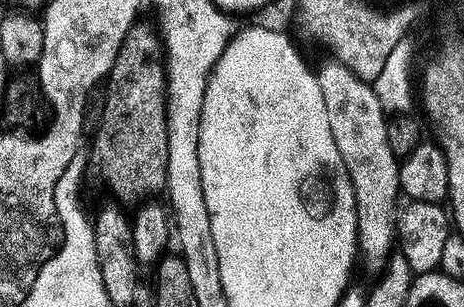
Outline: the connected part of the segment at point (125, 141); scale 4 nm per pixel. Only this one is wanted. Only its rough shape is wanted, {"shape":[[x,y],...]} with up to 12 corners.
{"shape":[[136,23],[93,140],[121,200],[166,191],[165,46]]}

